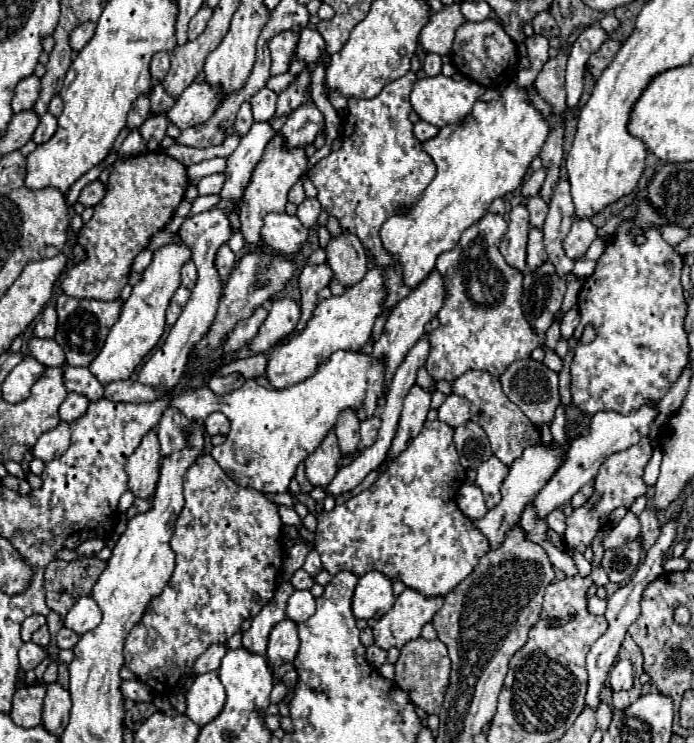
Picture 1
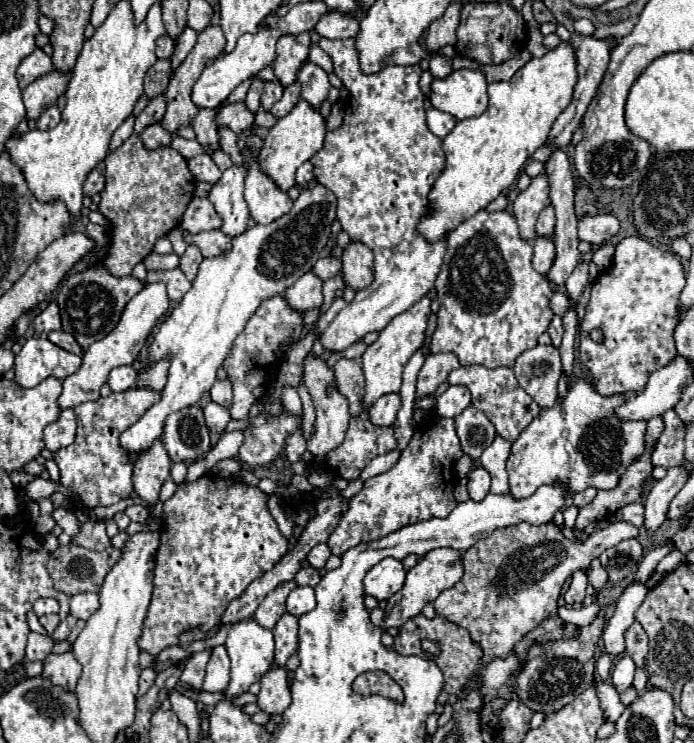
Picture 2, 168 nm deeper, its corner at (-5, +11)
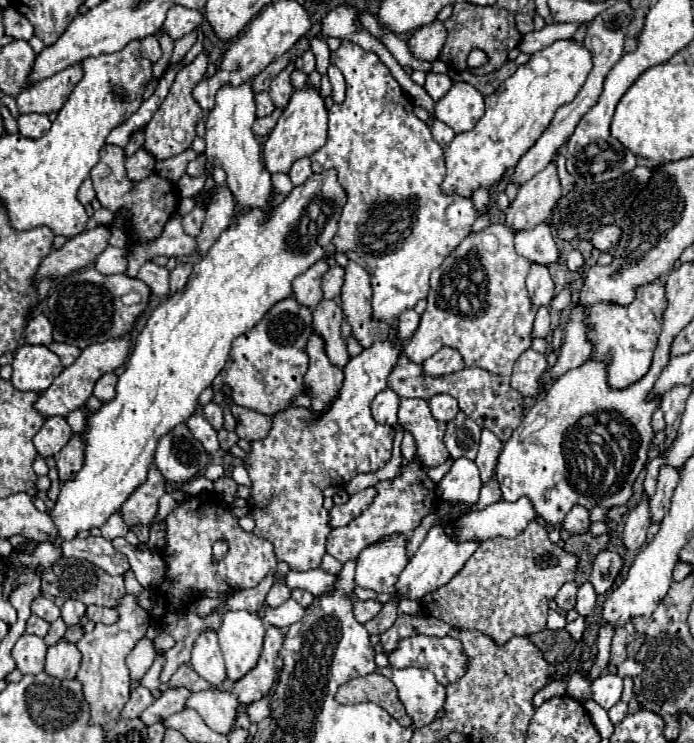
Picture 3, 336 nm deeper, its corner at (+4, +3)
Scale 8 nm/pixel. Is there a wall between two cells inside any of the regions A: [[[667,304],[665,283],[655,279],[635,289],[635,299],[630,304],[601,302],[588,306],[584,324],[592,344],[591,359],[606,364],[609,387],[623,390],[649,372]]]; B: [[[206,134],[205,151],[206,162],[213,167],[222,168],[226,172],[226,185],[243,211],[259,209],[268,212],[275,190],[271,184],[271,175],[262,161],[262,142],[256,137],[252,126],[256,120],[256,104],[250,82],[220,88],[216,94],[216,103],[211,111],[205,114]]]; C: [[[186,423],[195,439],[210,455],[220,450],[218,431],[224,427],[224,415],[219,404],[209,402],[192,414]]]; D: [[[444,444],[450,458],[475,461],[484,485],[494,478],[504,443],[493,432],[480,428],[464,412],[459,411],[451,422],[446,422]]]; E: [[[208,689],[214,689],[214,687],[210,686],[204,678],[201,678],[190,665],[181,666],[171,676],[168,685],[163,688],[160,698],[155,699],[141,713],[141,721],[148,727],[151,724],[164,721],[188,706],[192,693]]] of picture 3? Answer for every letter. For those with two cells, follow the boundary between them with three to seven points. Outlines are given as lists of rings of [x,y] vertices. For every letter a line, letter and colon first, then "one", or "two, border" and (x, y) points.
A: one
B: one
C: two, border (200, 408), (202, 415), (217, 431)
D: two, border (482, 429), (477, 452), (474, 457), (475, 460)
E: two, border (167, 686), (183, 685), (192, 692)

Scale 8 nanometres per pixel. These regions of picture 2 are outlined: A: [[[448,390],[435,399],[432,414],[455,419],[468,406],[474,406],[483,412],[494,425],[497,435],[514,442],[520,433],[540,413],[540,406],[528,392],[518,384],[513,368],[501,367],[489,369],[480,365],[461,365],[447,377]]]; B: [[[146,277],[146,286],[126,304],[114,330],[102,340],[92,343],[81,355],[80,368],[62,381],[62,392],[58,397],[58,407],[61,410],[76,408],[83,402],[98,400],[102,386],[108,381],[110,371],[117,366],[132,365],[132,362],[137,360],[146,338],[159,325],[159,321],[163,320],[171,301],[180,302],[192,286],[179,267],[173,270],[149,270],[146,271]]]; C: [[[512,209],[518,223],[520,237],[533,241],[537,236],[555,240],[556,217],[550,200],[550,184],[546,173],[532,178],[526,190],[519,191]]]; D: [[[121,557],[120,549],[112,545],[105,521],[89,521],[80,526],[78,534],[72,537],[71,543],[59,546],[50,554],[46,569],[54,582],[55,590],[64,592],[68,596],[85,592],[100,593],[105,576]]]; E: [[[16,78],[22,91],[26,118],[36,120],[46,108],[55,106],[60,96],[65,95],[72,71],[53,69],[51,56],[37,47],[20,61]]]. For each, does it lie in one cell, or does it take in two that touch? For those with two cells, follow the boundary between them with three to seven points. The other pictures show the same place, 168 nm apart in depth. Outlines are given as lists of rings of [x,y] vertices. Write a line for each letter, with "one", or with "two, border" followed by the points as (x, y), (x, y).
A: two, border (450, 385), (463, 385), (470, 394), (471, 404)
B: two, border (147, 283), (160, 281), (166, 287), (166, 293), (170, 301)
C: two, border (550, 205), (537, 216), (535, 223), (536, 236)
D: two, border (71, 543), (94, 550), (112, 547)
E: two, border (52, 70), (34, 79), (22, 91)

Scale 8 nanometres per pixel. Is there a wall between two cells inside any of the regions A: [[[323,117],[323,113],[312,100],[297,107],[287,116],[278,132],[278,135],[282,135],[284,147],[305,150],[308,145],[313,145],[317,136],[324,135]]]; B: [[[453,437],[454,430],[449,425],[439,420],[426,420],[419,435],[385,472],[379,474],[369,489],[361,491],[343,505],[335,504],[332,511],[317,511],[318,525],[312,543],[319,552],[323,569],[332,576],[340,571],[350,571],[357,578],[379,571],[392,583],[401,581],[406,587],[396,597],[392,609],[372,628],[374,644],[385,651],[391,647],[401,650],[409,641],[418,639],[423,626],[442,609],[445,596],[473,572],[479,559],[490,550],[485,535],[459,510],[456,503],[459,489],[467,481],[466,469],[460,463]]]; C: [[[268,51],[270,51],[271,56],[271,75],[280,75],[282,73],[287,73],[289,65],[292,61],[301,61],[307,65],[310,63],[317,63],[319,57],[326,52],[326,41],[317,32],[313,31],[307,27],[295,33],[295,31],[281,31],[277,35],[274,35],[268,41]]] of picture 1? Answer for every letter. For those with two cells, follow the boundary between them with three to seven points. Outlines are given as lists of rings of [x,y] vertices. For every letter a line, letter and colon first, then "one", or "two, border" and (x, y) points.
A: one
B: two, border (406, 588), (413, 588), (427, 596), (441, 595), (444, 597)
C: two, border (298, 33), (294, 47), (292, 60)

